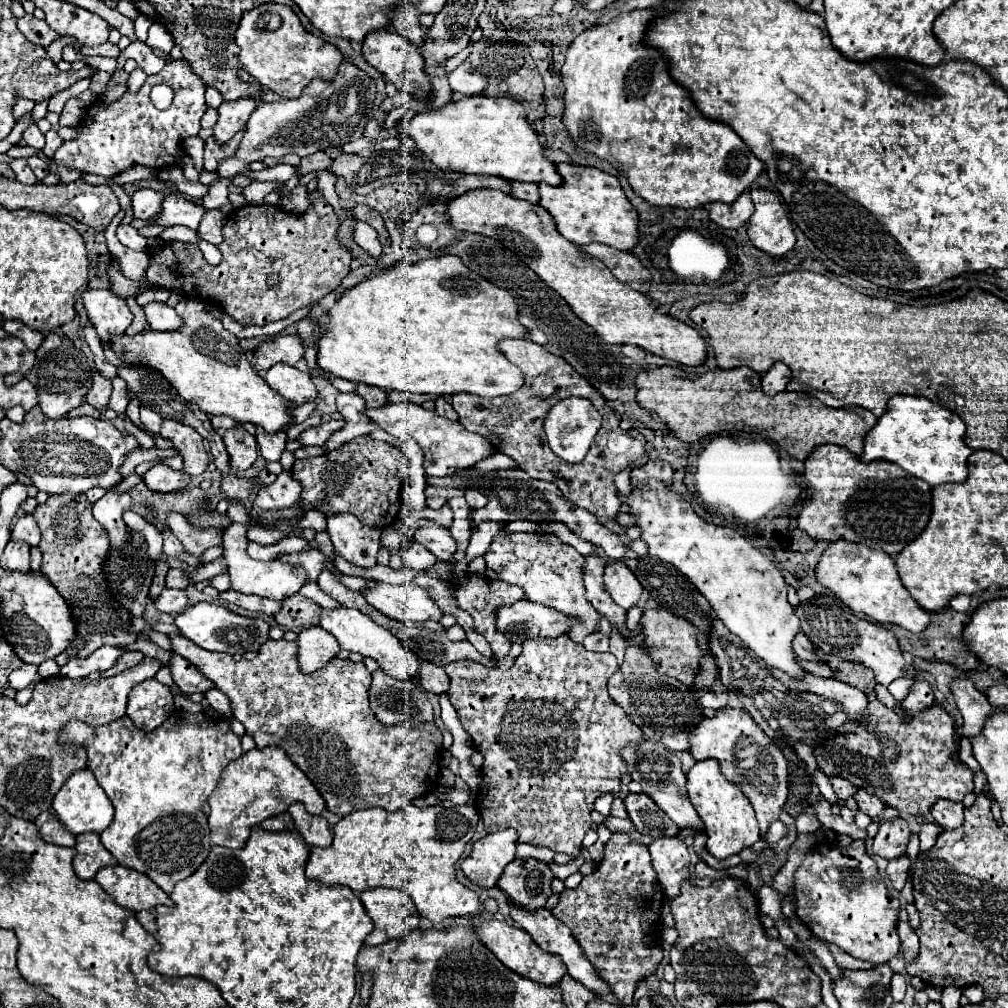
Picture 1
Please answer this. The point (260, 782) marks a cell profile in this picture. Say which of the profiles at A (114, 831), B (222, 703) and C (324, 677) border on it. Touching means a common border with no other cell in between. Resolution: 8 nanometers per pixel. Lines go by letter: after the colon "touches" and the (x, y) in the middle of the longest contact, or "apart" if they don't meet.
A: touches (212, 792)
B: apart
C: touches (298, 768)

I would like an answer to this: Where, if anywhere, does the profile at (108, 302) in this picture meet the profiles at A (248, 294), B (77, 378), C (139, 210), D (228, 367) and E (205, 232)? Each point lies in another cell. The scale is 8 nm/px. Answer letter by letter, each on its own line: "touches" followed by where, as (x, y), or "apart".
A: touches (116, 293)
B: apart
C: apart
D: touches (115, 335)
E: apart

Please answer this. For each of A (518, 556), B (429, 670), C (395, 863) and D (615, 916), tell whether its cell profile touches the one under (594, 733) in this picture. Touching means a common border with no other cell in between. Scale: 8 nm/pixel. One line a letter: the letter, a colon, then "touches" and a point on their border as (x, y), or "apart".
A: touches (573, 640)
B: touches (448, 678)
C: touches (477, 811)
D: apart

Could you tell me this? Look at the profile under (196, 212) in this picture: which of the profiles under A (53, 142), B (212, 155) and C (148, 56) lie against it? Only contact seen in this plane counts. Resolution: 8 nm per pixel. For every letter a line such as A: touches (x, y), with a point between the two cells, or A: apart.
A: apart
B: apart
C: apart

